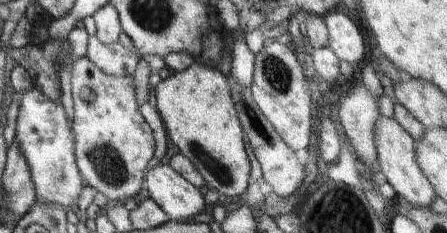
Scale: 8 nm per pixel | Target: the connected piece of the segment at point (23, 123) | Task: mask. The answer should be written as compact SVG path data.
M34 86L29 91L17 94L20 109L16 117L16 143L32 175L36 197L40 203L56 203L64 211L73 211L78 203L82 189L86 186L75 159L75 139L73 125L64 113L61 101L50 101Z

